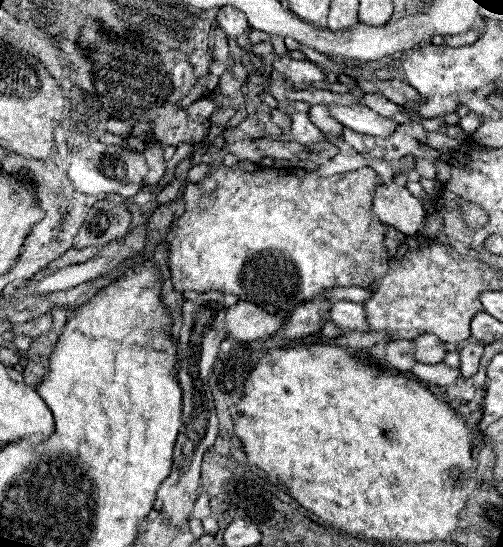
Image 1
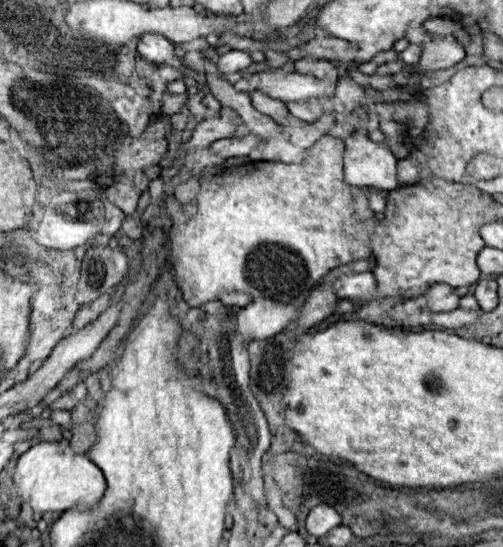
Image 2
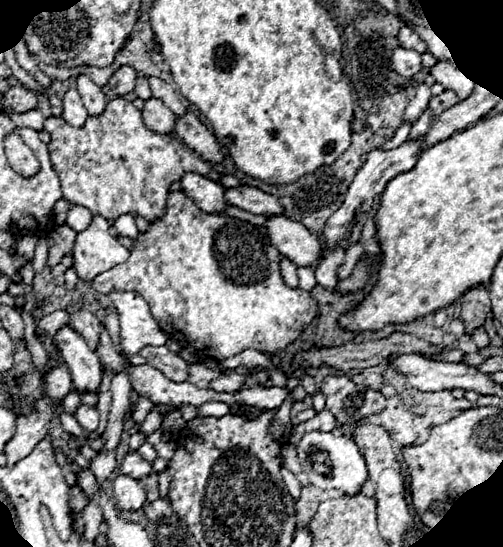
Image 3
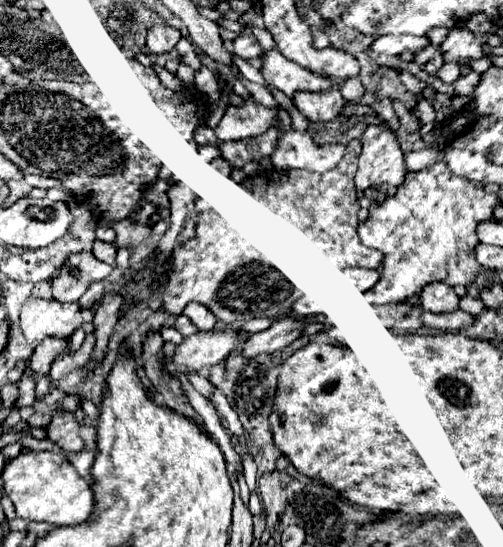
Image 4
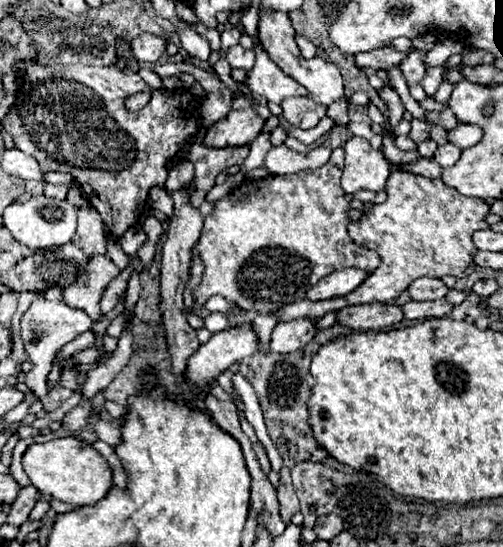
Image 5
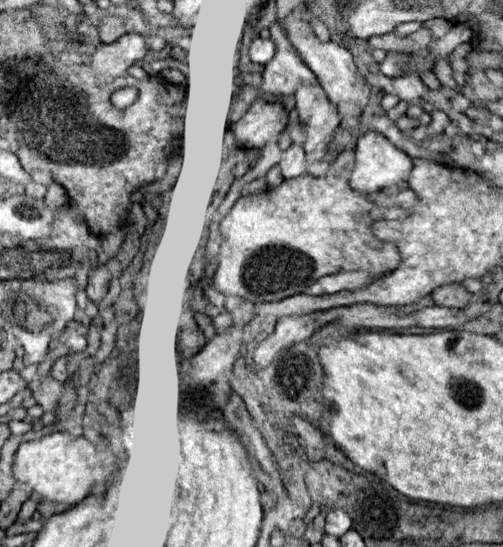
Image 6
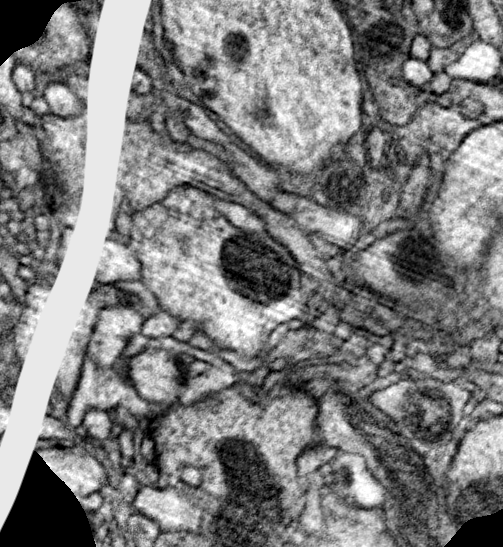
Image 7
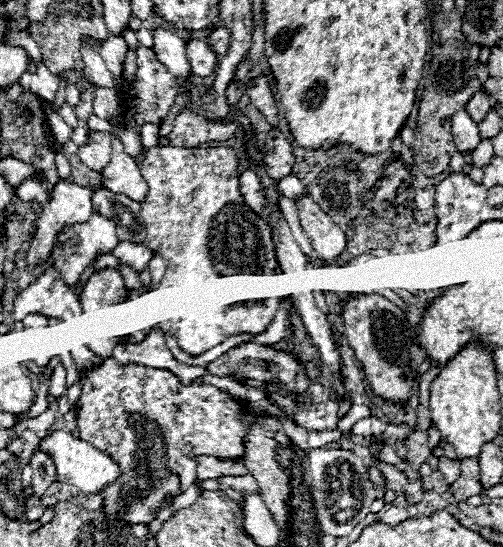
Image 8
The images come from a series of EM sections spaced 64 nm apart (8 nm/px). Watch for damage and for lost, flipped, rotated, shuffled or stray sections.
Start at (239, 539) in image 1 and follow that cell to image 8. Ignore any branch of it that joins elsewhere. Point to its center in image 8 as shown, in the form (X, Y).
(465, 131)

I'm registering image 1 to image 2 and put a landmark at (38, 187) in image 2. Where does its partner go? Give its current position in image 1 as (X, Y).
(71, 128)

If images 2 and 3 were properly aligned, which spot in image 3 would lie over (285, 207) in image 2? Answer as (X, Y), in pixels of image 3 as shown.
(186, 282)

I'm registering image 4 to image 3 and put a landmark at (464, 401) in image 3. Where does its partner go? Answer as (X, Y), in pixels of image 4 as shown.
(8, 365)

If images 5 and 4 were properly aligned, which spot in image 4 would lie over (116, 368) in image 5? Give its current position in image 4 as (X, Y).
(99, 367)

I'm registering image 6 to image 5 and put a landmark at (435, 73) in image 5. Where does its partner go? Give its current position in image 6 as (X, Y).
(445, 60)

